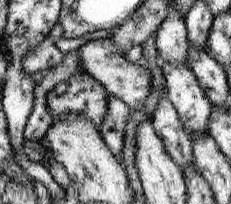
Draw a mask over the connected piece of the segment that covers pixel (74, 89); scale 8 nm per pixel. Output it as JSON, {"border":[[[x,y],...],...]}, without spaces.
{"border":[[[80,66],[73,76],[60,81],[46,95],[46,106],[53,119],[71,112],[90,119],[100,128],[107,115],[108,92]]]}

